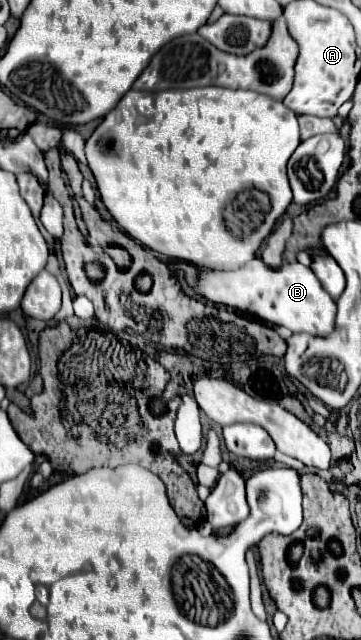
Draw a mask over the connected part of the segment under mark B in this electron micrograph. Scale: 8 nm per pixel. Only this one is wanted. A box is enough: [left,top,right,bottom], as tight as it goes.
[194,259,336,337]

